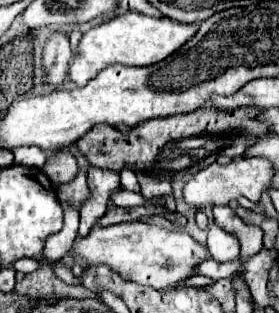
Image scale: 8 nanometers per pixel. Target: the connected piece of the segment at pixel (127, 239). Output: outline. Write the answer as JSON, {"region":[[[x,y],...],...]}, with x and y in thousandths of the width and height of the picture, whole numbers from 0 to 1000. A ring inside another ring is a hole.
{"region":[[[509,706],[487,712],[423,712],[401,725],[337,719],[330,744],[301,764],[272,764],[265,834],[301,834],[315,847],[387,847],[423,866],[444,891],[487,898],[502,911],[538,911],[566,930],[595,930],[631,917],[638,904],[681,891],[695,879],[703,847],[753,827],[753,808],[731,783],[703,776],[681,744],[652,732],[588,732],[559,719],[530,719]]]}

